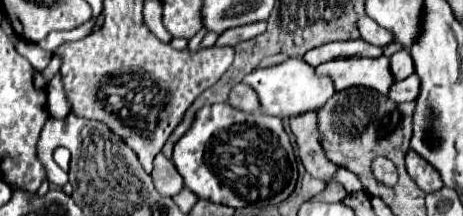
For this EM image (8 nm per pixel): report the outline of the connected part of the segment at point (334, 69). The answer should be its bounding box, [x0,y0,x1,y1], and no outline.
[317,57,393,95]

